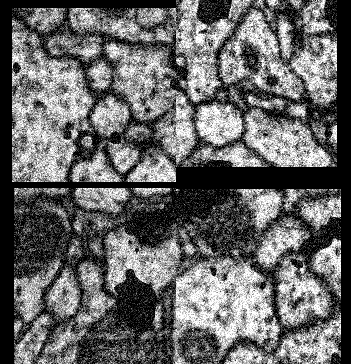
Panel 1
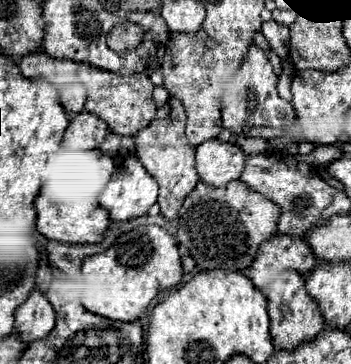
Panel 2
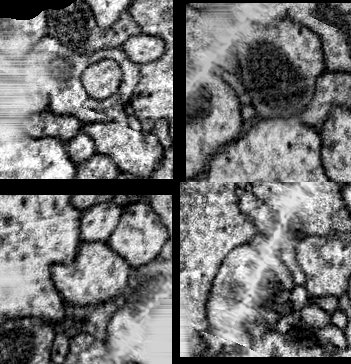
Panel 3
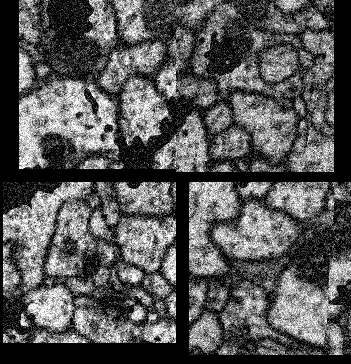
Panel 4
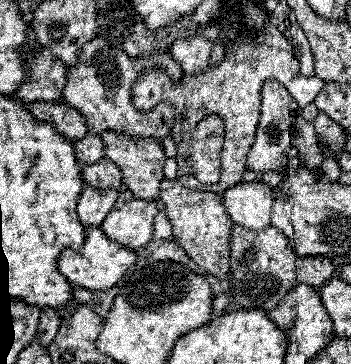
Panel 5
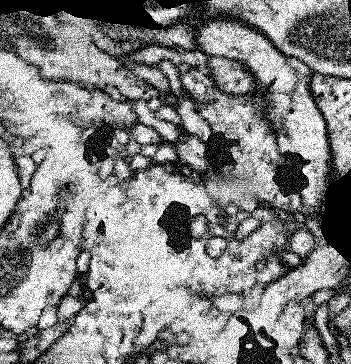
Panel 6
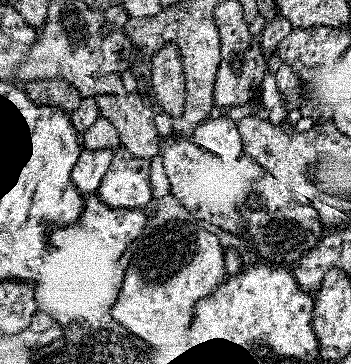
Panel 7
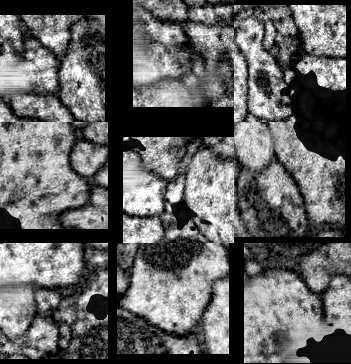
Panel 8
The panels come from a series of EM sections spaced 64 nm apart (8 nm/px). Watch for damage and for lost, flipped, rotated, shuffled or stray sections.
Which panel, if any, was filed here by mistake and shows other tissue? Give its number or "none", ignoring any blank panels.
6

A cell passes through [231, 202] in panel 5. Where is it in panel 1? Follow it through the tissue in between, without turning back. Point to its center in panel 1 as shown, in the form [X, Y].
[220, 123]

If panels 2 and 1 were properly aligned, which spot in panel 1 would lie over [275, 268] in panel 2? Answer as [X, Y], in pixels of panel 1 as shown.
[283, 257]

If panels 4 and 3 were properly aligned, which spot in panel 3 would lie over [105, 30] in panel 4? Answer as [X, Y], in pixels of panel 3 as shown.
[315, 66]

